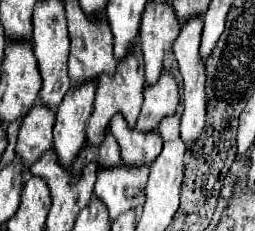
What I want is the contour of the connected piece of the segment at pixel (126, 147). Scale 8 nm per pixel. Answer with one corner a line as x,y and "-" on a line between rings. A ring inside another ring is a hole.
115,115
109,129
119,143
121,159
127,165
151,165
161,151
161,135
157,129
147,133
131,129
123,115

